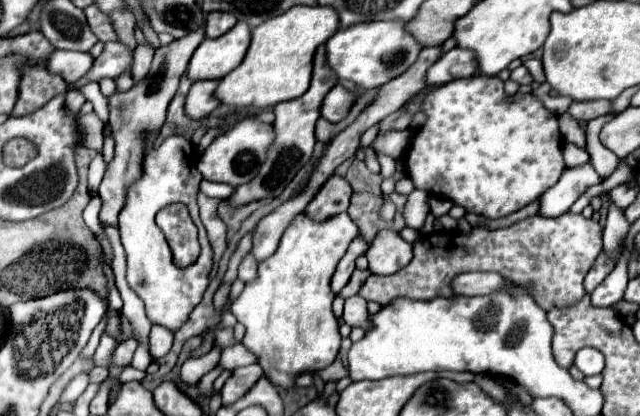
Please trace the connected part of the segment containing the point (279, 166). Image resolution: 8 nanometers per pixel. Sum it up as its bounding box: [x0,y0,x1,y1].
[231,45,337,207]

